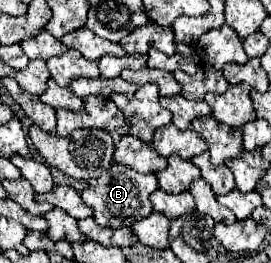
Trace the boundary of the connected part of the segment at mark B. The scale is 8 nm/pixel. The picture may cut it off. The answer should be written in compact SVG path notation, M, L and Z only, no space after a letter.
M113 164L97 178L95 186L89 186L81 192L81 200L95 210L93 218L99 226L111 226L111 228L133 226L135 222L143 220L145 216L149 216L153 212L153 206L149 202L149 194L157 188L159 188L159 182L153 172L141 174L141 172L135 172L127 166Z

